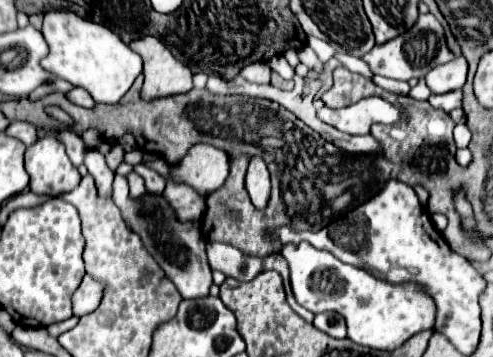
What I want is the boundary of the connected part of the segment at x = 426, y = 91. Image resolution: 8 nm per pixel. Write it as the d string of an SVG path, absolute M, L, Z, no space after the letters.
M420 78L418 80L418 84L410 90L410 98L414 98L414 100L428 100L428 96L430 96L432 92L430 92L430 88L426 86L426 82L424 82L424 78Z

